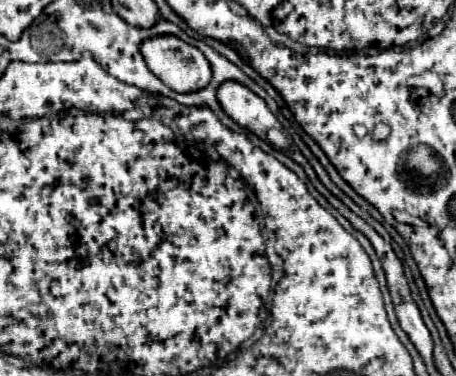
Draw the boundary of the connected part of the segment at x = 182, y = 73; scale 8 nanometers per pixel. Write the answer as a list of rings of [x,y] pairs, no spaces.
[[[153,37],[153,39],[147,39],[143,45],[141,45],[141,53],[147,61],[147,67],[173,91],[177,93],[195,93],[195,91],[201,91],[209,85],[211,81],[211,65],[209,61],[205,59],[205,55],[193,47],[193,45],[187,45],[185,41],[177,39],[177,37]]]

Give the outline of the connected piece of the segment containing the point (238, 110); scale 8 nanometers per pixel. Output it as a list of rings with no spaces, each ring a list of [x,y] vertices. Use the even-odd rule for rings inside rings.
[[[225,83],[217,93],[223,111],[239,125],[265,139],[269,129],[281,129],[279,119],[269,111],[265,101],[241,83]]]

